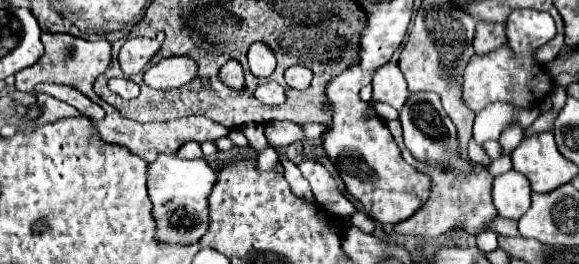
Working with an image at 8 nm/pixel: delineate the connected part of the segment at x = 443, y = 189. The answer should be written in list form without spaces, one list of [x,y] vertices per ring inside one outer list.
[[[399,119],[388,121],[386,123],[394,141],[398,143],[400,151],[402,151],[402,157],[406,163],[410,163],[412,167],[416,167],[416,171],[432,177],[432,195],[428,197],[428,201],[412,215],[408,217],[406,221],[400,221],[394,225],[394,233],[398,235],[414,235],[414,237],[440,237],[440,235],[446,235],[450,227],[462,223],[462,229],[468,231],[470,235],[478,235],[482,231],[488,231],[488,223],[494,221],[498,215],[496,215],[496,207],[492,205],[492,195],[490,195],[490,189],[492,189],[492,175],[486,173],[484,167],[478,167],[470,177],[456,177],[452,173],[444,173],[436,167],[430,167],[430,165],[424,165],[420,161],[416,161],[410,151],[406,149],[404,141],[402,141],[402,127]]]

